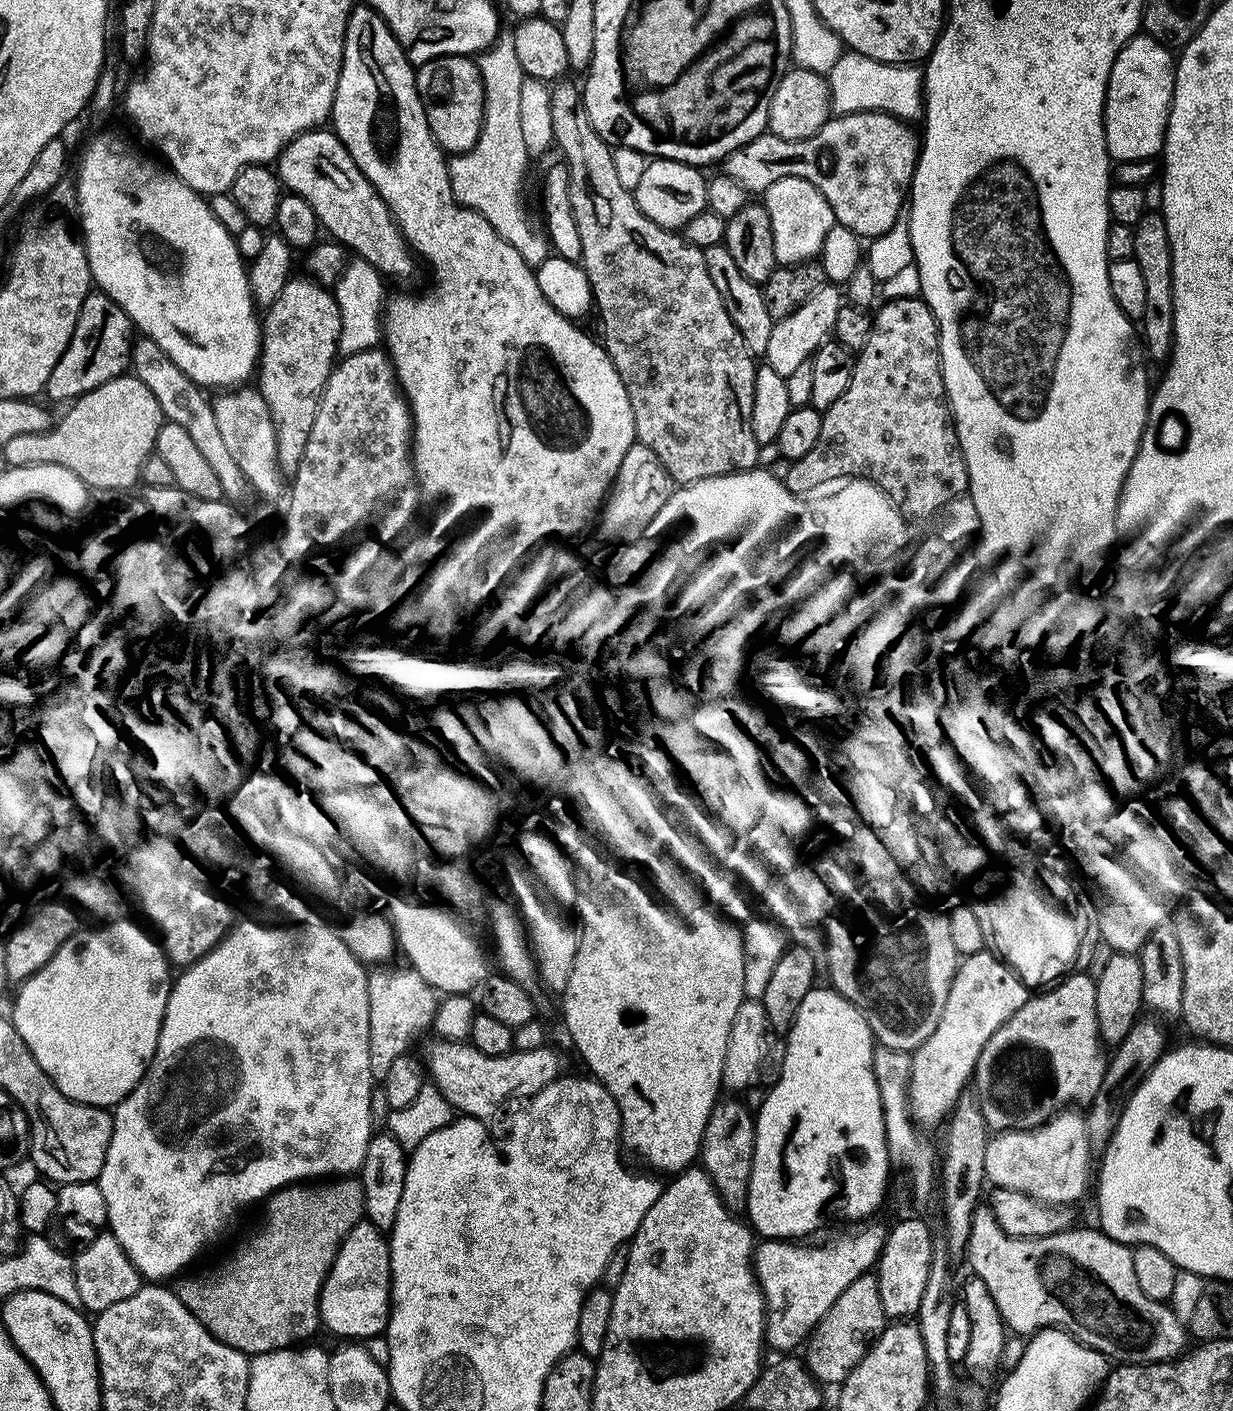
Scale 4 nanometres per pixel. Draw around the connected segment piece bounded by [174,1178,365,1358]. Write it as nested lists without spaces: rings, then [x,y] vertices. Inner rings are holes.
[[[336,1178],[331,1182],[297,1182],[290,1184],[288,1187],[280,1188],[277,1192],[272,1193],[267,1200],[263,1201],[262,1209],[263,1208],[264,1225],[262,1225],[261,1228],[254,1229],[253,1232],[233,1250],[232,1257],[230,1257],[225,1264],[218,1265],[209,1276],[181,1275],[174,1284],[176,1297],[182,1302],[182,1306],[186,1306],[186,1310],[190,1310],[190,1314],[194,1314],[194,1318],[198,1318],[198,1322],[202,1322],[202,1326],[206,1326],[209,1334],[214,1338],[218,1338],[218,1342],[222,1342],[234,1350],[243,1352],[244,1355],[249,1358],[261,1356],[267,1352],[277,1352],[283,1348],[295,1348],[303,1345],[305,1342],[311,1341],[308,1339],[310,1339],[316,1331],[321,1331],[320,1291],[326,1282],[326,1274],[338,1254],[341,1242],[350,1234],[350,1230],[354,1230],[354,1226],[358,1221],[365,1219],[364,1195],[362,1194],[360,1181],[356,1178]]]

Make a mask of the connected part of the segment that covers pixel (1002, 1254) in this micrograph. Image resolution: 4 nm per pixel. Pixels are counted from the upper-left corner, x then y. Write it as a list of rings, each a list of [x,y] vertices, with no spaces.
[[[981,1206],[977,1208],[974,1214],[974,1222],[970,1230],[970,1242],[968,1243],[968,1251],[966,1253],[966,1261],[968,1260],[969,1266],[972,1267],[970,1269],[971,1275],[982,1278],[982,1282],[986,1282],[986,1287],[990,1289],[990,1295],[994,1297],[994,1302],[1002,1314],[1005,1325],[1011,1331],[1013,1328],[1014,1331],[1021,1332],[1024,1338],[1031,1337],[1042,1328],[1063,1328],[1075,1340],[1081,1340],[1086,1346],[1098,1350],[1112,1362],[1119,1362],[1120,1364],[1157,1364],[1158,1362],[1176,1359],[1177,1356],[1181,1355],[1189,1347],[1190,1333],[1185,1321],[1177,1318],[1167,1303],[1151,1300],[1150,1298],[1146,1298],[1146,1294],[1142,1294],[1142,1289],[1138,1286],[1138,1278],[1134,1275],[1132,1248],[1129,1245],[1120,1244],[1114,1238],[1106,1235],[1104,1231],[1097,1230],[1095,1227],[1093,1227],[1094,1229],[1080,1227],[1076,1226],[1067,1232],[1059,1232],[1053,1236],[1038,1238],[1037,1240],[1019,1240],[1004,1233],[1002,1226],[998,1226],[991,1208]]]

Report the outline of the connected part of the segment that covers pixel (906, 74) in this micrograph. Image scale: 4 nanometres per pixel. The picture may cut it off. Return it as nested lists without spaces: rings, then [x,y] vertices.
[[[845,50],[826,79],[833,113],[845,116],[851,112],[885,112],[909,122],[919,121],[924,115],[924,74],[916,64],[887,64]]]

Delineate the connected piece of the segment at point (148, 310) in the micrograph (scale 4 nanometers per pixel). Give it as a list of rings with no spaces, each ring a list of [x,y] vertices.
[[[112,132],[98,133],[85,146],[84,153],[80,156],[80,169],[77,170],[76,176],[74,175],[74,183],[76,186],[78,227],[82,233],[84,246],[88,250],[88,261],[95,287],[99,291],[105,292],[114,302],[118,302],[118,306],[122,306],[122,310],[126,310],[126,314],[132,319],[133,325],[139,331],[141,328],[144,331],[141,333],[147,339],[158,342],[158,346],[162,346],[162,350],[166,350],[166,354],[174,362],[174,366],[178,366],[178,370],[186,373],[201,388],[205,390],[213,390],[212,388],[216,388],[215,390],[232,390],[251,381],[248,379],[251,376],[253,379],[260,359],[262,320],[258,315],[258,308],[253,301],[252,291],[248,285],[248,268],[245,259],[240,256],[237,237],[232,232],[231,234],[228,233],[226,225],[220,224],[219,218],[212,213],[212,208],[208,205],[211,203],[201,193],[195,192],[185,180],[181,180],[175,172],[164,166],[159,168],[154,161],[147,160],[138,149],[131,148],[122,137],[115,136]]]

